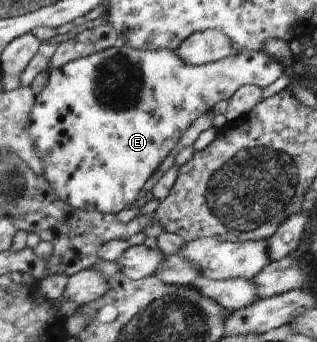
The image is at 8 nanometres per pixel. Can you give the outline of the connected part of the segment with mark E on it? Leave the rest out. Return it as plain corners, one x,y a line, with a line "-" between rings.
128,46
111,47
107,50
102,50
89,56
72,60
58,69
49,69
48,83
42,91
36,96
35,105
32,106
30,115
30,129
28,135
35,143
36,151
39,151
40,159
43,159
44,176
46,181
50,182
52,189
58,199
66,201
70,207
74,209
86,209
86,211
101,211
105,214
117,214
122,209
134,206
134,201
138,199
144,183
148,181
148,177
156,171
156,167
164,161
164,157
170,153
170,149
176,145
176,141
182,137
182,133
200,117
209,110
212,110
214,105
222,99
228,100
239,87
244,84
254,84
262,89
274,83
286,70
270,55
261,51
242,51
242,53
234,52
224,59
207,63
204,65
188,65
176,55
175,51
170,49
160,49
160,51
142,51
142,49
132,49

